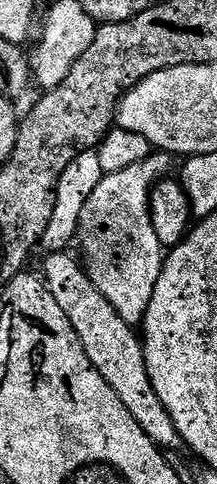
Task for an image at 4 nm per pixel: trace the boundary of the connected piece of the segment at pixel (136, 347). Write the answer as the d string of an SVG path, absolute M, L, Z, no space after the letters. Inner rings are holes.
M51 252L43 262L41 277L46 282L49 292L53 292L53 300L61 304L65 316L73 324L81 344L85 348L85 356L101 372L105 384L117 392L121 404L145 428L145 436L153 440L155 445L164 452L184 449L181 432L177 432L177 424L169 416L169 408L161 404L161 396L153 392L153 384L149 380L149 368L145 364L145 354L140 335L136 327L125 324L121 316L117 316L117 308L97 292L97 288L87 278L86 269L78 257L70 258L67 252Z

